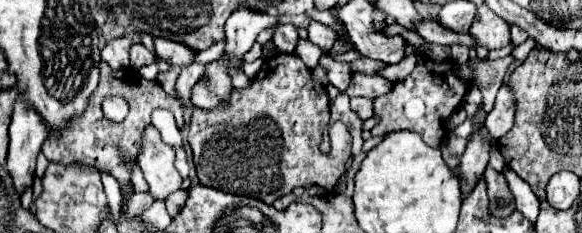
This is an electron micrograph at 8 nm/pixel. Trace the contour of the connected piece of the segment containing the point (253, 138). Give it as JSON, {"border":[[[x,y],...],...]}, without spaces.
{"border":[[[277,54],[277,56],[269,58],[269,60],[265,60],[263,70],[253,78],[253,82],[251,82],[249,88],[245,88],[245,90],[233,90],[227,108],[219,108],[219,110],[211,110],[211,112],[199,110],[199,108],[193,110],[193,118],[191,118],[191,126],[189,126],[189,144],[193,148],[193,158],[195,158],[199,182],[205,184],[205,186],[219,188],[223,192],[251,196],[251,198],[257,198],[257,200],[261,200],[265,204],[273,204],[279,196],[289,194],[297,186],[311,186],[311,184],[315,184],[315,186],[321,186],[325,190],[333,190],[337,186],[337,182],[339,182],[339,176],[345,172],[347,158],[351,156],[351,136],[350,143],[344,143],[344,149],[340,149],[340,152],[321,154],[319,144],[321,144],[321,136],[323,136],[323,132],[325,132],[327,126],[329,126],[329,96],[327,96],[325,86],[311,80],[311,68],[307,68],[299,56],[295,56],[295,54]]]}

